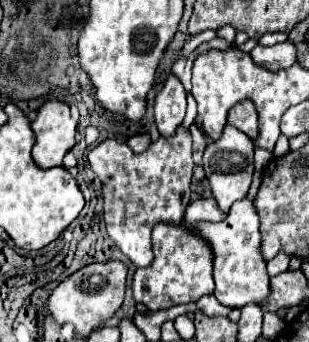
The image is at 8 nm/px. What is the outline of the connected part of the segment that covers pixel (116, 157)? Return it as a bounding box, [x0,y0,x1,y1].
[88,126,192,266]

